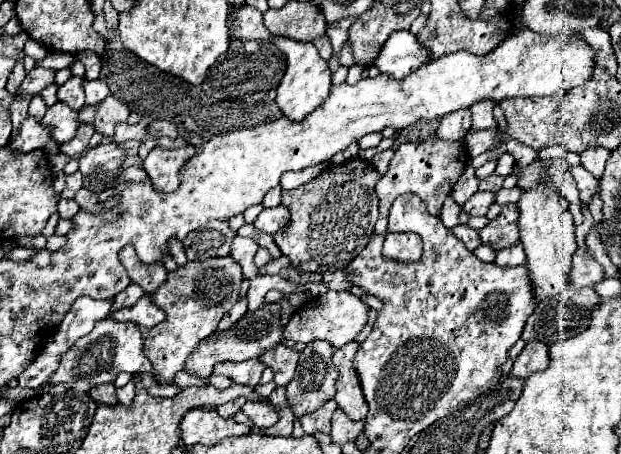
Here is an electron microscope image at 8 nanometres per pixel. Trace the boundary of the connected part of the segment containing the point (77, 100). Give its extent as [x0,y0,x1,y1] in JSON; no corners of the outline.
[57,76,85,110]

